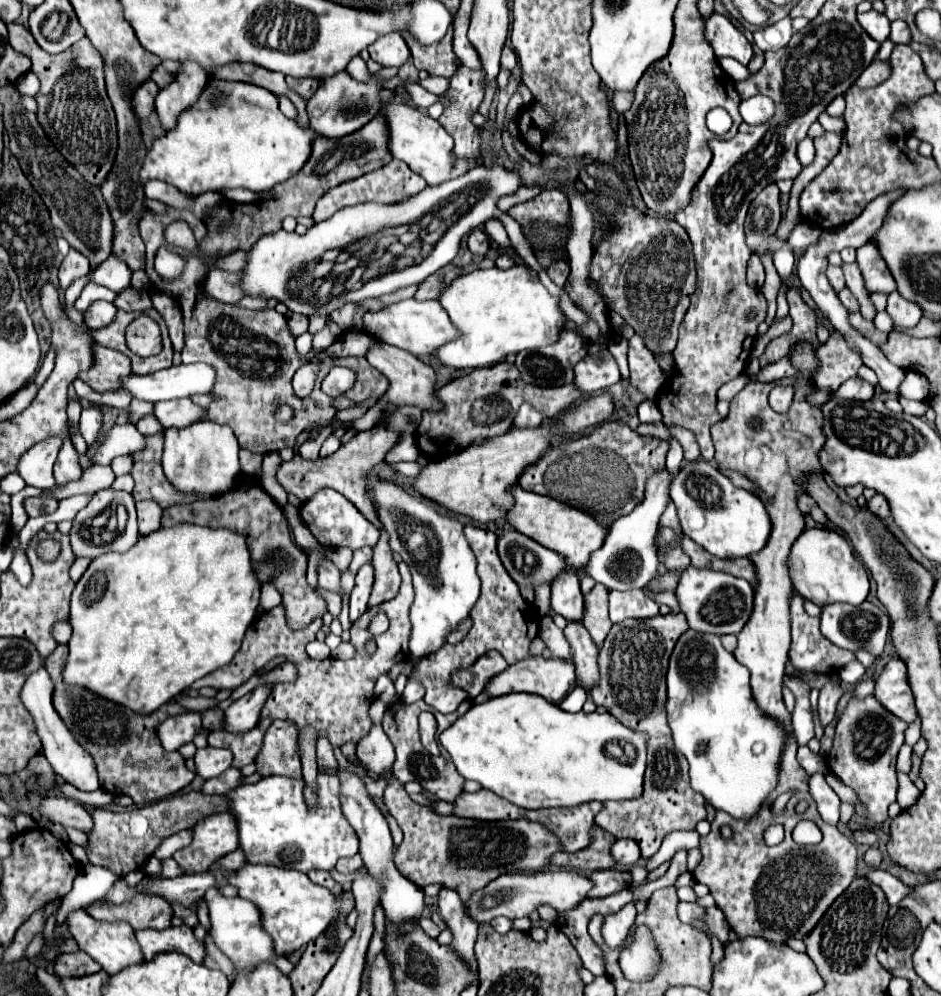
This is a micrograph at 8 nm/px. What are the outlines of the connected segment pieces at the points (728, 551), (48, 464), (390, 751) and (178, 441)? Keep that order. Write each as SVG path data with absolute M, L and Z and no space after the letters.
M704 460L682 466L670 488L670 498L678 508L682 532L718 558L746 558L762 550L770 538L772 520L764 502L736 488L730 478Z
M46 438L44 442L32 446L28 452L22 454L16 472L24 478L28 486L36 486L40 490L54 486L52 466L56 462L60 444L60 438Z
M374 704L370 706L370 716L372 716L374 726L370 734L358 742L358 760L380 778L386 772L390 772L394 766L394 746L380 726L382 714L384 714L382 706L376 710L374 710Z
M210 420L194 422L186 428L168 428L164 432L164 454L162 468L170 484L180 492L202 492L202 494L224 494L240 476L238 464L238 440L228 426L218 426Z

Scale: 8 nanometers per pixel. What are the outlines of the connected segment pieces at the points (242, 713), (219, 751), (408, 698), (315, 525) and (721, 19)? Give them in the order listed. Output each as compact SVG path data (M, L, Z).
M258 686L256 690L248 692L240 700L232 702L224 710L224 730L234 732L234 734L252 730L258 724L260 708L264 706L268 694L270 694L270 686Z
M208 746L208 748L202 748L196 752L194 762L196 762L196 774L204 780L210 780L210 778L216 778L218 774L226 772L232 766L232 754L230 754L230 750Z
M414 674L408 676L408 684L404 688L404 694L402 694L402 700L404 702L416 702L424 698L424 690L422 690L422 682L418 682L418 678Z
M330 488L320 490L310 500L306 500L302 504L300 516L302 516L304 524L308 526L308 530L316 536L316 540L326 548L340 548L340 546L348 546L352 550L358 550L364 546L374 548L380 538L380 530L374 528L372 522L366 520L364 514L346 496L342 496Z
M710 14L704 18L704 38L710 42L716 58L730 56L740 64L748 66L752 60L752 44L746 36L722 14Z

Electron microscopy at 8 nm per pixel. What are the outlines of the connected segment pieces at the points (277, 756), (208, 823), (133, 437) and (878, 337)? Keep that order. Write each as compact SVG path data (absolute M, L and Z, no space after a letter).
M274 720L264 736L262 752L256 758L260 776L302 778L300 758L296 752L296 726L286 720Z
M230 812L202 818L202 822L192 826L192 832L192 842L172 856L186 870L186 874L204 872L214 860L238 848L236 822Z
M116 424L98 444L96 452L90 456L90 466L110 466L116 456L132 454L144 448L144 436L136 430L134 424Z
M848 312L848 316L850 316L850 324L852 324L852 326L854 326L854 328L864 336L864 338L868 338L870 342L874 342L878 348L884 346L886 336L884 336L882 332L878 332L878 330L874 328L872 322L864 320L864 318L860 316L860 312Z

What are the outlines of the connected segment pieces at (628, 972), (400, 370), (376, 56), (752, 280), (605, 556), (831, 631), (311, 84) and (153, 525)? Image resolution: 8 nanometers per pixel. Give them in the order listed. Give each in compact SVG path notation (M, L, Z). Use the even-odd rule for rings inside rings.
M646 926L634 928L636 940L630 948L624 948L620 954L620 968L630 980L648 980L654 976L660 956L652 944L652 936Z
M374 340L374 344L370 346L370 350L366 352L366 360L376 366L388 380L390 380L390 388L388 392L382 396L375 406L369 409L361 418L351 422L358 431L365 431L372 428L378 420L379 416L384 412L384 406L387 404L410 404L410 406L418 406L422 410L440 410L440 402L434 398L434 370L432 366L428 366L426 362L422 362L420 358L412 356L410 352L404 352L400 348L394 348L390 344L384 344L380 340Z
M400 34L378 38L374 44L368 46L368 52L370 58L382 66L402 66L410 56L406 40L400 38Z
M752 254L750 262L748 262L748 284L754 288L764 284L764 266L756 254Z
M668 470L654 474L646 484L646 498L640 502L628 516L618 518L604 540L604 546L590 556L586 574L592 576L596 582L604 584L608 590L632 590L632 588L646 588L650 578L656 576L658 570L658 556L654 548L654 536L658 530L658 518L668 504Z
M862 602L860 606L850 606L850 604L830 604L830 606L822 606L822 614L820 614L820 632L836 646L846 648L850 652L856 652L858 648L866 648L870 650L874 656L878 656L886 644L886 636L888 636L888 628L890 628L890 618L886 616L886 612L878 606L874 606L872 602Z
M286 76L286 84L290 86L290 90L294 90L296 94L300 94L304 100L308 100L308 98L318 90L318 80L316 80L316 78L296 80L296 78L292 78L292 76Z
M150 500L144 502L136 502L136 512L138 512L138 528L140 534L146 536L154 530L160 528L160 520L162 520L162 508Z

